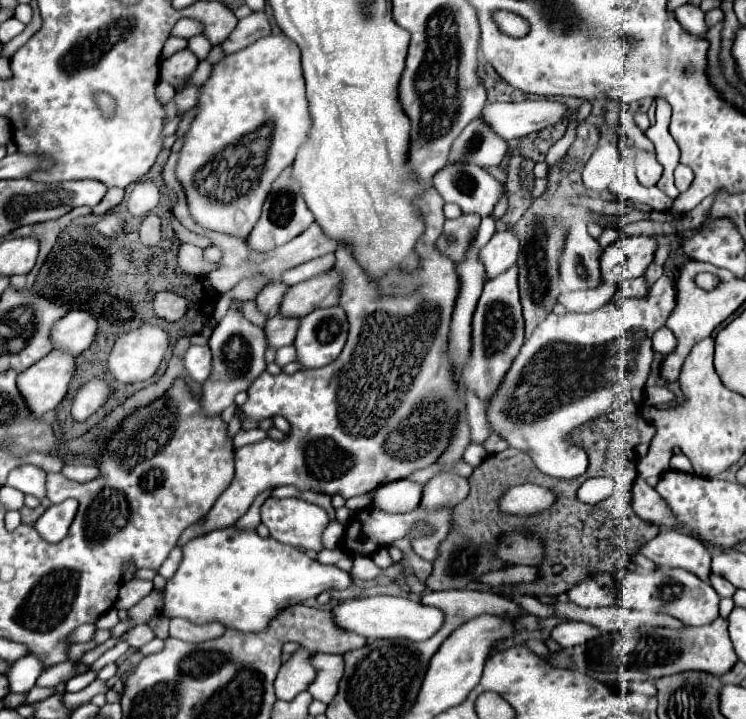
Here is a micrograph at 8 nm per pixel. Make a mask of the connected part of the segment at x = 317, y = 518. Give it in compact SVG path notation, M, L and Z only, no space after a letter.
M271 498L271 500L266 500L261 507L261 521L269 529L270 535L283 544L311 548L315 552L323 550L321 532L327 528L329 518L327 518L327 512L317 504L305 502L301 498L281 498L281 500Z

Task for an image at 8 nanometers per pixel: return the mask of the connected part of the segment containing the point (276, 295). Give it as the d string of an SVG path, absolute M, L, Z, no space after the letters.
M283 282L269 284L255 298L255 304L257 304L259 312L263 312L267 318L271 318L271 316L277 314L277 302L281 302L281 290L285 290Z

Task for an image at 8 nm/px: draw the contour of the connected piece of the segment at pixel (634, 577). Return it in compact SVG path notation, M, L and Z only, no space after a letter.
M659 566L655 572L619 572L619 590L621 590L621 602L625 608L637 608L637 610L665 610L667 614L673 614L675 618L681 618L681 622L689 626L707 626L719 618L719 596L713 590L709 582L699 580L695 574L689 574L687 570L667 568Z

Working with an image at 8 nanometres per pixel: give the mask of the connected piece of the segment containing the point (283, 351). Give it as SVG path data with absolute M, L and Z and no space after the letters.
M283 346L283 348L279 348L277 354L275 354L275 364L283 368L285 364L293 362L293 358L295 358L295 354L293 354L293 346Z

